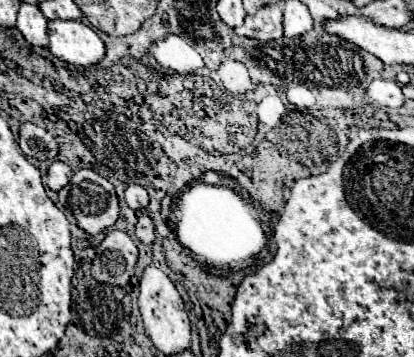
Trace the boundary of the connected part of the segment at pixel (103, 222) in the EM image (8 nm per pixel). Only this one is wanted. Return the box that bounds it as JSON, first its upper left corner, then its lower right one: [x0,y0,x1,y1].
[58,168,118,234]

